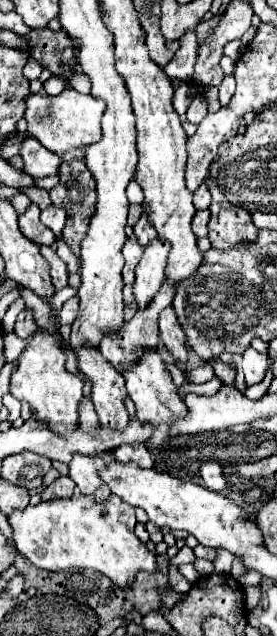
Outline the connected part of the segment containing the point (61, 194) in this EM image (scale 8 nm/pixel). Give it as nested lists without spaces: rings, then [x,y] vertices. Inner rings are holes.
[[[72,159],[72,161],[64,161],[60,167],[60,183],[50,189],[50,197],[52,203],[56,207],[62,207],[68,215],[66,219],[66,227],[62,231],[62,239],[68,243],[70,251],[80,257],[80,247],[82,247],[82,239],[86,237],[86,229],[90,225],[90,219],[94,215],[94,205],[96,205],[96,185],[92,179],[92,173],[88,171],[86,163],[82,159]]]

